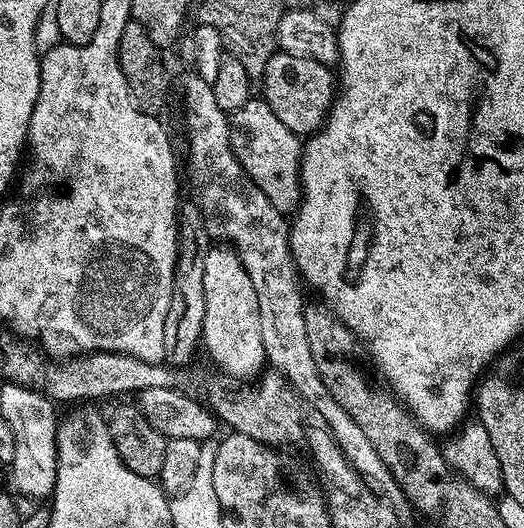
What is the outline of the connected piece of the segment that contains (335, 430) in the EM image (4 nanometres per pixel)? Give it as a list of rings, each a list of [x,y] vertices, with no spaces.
[[[190,75],[181,85],[181,93],[185,96],[185,137],[189,140],[189,181],[193,184],[192,200],[203,215],[203,223],[207,227],[210,238],[228,243],[239,255],[243,267],[247,267],[247,275],[251,275],[255,295],[259,295],[259,335],[263,335],[263,351],[268,368],[274,373],[283,375],[283,379],[287,379],[290,387],[299,391],[299,395],[303,395],[303,399],[307,399],[307,403],[311,403],[311,407],[315,407],[315,411],[323,415],[347,463],[351,463],[354,471],[367,482],[374,493],[386,499],[400,498],[402,492],[397,486],[397,480],[393,478],[391,471],[383,463],[383,459],[379,459],[375,447],[371,447],[366,433],[359,428],[359,423],[355,423],[355,419],[351,419],[351,415],[347,415],[347,411],[343,411],[343,407],[339,407],[339,403],[335,403],[335,395],[331,395],[331,391],[327,391],[327,383],[319,379],[319,367],[315,367],[315,358],[311,356],[311,347],[307,340],[307,323],[305,322],[307,301],[306,298],[301,298],[303,287],[299,282],[297,265],[294,264],[291,255],[290,222],[286,214],[275,211],[275,207],[271,207],[267,195],[259,191],[257,184],[243,171],[239,159],[235,159],[233,149],[229,146],[229,119],[215,100],[213,87],[202,77]]]

